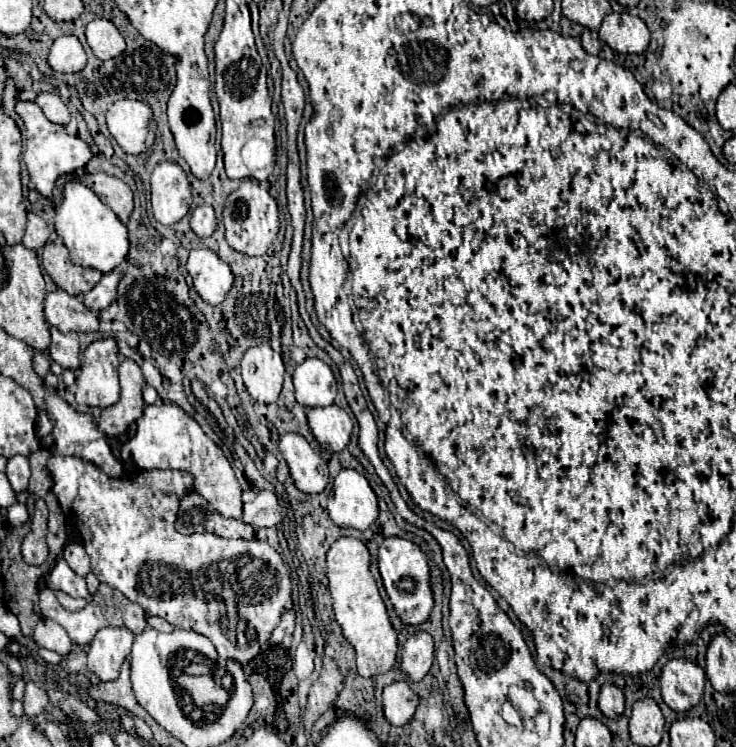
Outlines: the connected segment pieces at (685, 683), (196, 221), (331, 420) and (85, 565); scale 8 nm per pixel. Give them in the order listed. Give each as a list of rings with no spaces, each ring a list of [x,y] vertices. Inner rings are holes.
[[[669,660],[661,674],[661,694],[675,712],[687,712],[699,704],[705,686],[705,670],[689,660]]]
[[[199,206],[193,210],[191,214],[191,230],[199,236],[199,238],[207,238],[213,234],[217,226],[217,220],[215,220],[215,212],[211,206]]]
[[[339,406],[325,408],[309,408],[307,410],[307,426],[313,438],[329,452],[341,452],[351,438],[353,422],[349,414]]]
[[[71,542],[65,546],[63,550],[63,558],[65,562],[79,574],[79,576],[85,576],[89,570],[91,570],[91,564],[89,564],[89,556],[85,552],[85,548],[77,542]]]

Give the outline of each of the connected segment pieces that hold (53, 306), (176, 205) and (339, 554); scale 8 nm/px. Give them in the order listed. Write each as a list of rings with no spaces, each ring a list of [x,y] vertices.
[[[55,290],[45,296],[45,320],[65,332],[97,332],[99,316],[83,306],[77,296]]]
[[[159,162],[151,174],[151,204],[159,224],[177,224],[191,206],[191,192],[185,172],[175,162]]]
[[[339,538],[327,552],[327,580],[333,598],[333,614],[345,636],[355,648],[357,672],[363,678],[373,678],[387,672],[397,656],[397,632],[393,630],[383,598],[369,572],[369,550],[357,538]]]

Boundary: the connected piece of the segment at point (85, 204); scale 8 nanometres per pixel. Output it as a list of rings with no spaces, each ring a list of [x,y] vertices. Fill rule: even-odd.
[[[67,182],[63,192],[63,204],[55,216],[55,230],[63,238],[63,244],[69,250],[69,258],[75,266],[93,268],[101,274],[115,270],[127,256],[129,238],[125,224],[113,214],[109,206],[105,206],[95,192],[91,192],[81,182]]]

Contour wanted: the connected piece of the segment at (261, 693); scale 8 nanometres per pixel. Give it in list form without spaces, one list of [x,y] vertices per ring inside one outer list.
[[[251,674],[249,684],[253,688],[254,703],[248,715],[251,715],[253,722],[257,721],[257,718],[261,718],[268,725],[271,725],[277,707],[276,694],[261,674]]]

